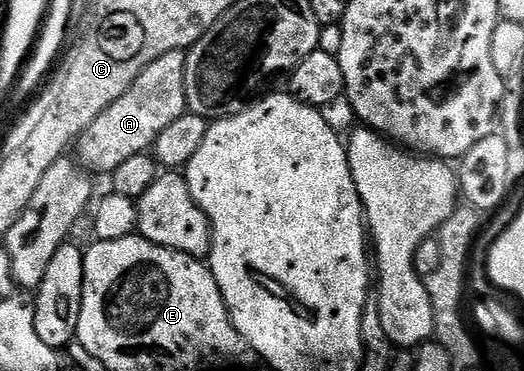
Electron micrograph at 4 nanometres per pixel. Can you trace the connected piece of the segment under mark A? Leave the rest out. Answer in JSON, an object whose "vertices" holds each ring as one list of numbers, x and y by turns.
{"vertices":[[180,49,159,55,159,59,155,59,155,63,148,65,139,79,131,83,129,90,115,99,115,103,111,103,111,107,107,107,107,111,103,111,95,123,91,123,86,133,80,134,75,145,76,156,90,174,112,175,119,166,127,163,127,159,148,154,159,135,163,135,163,131,167,131,175,119,187,112,185,58,186,54]]}

